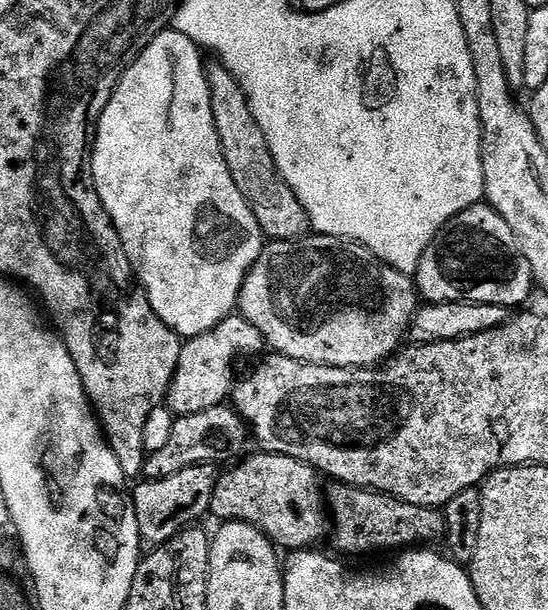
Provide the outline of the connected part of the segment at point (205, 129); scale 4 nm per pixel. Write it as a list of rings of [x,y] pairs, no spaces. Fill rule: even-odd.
[[[167,27],[167,29],[165,29],[165,31],[163,31],[163,33],[161,33],[161,34],[160,34],[160,35],[156,35],[156,39],[152,39],[152,43],[148,43],[148,47],[144,47],[144,51],[143,51],[143,52],[142,52],[142,53],[141,53],[141,54],[140,54],[140,56],[138,56],[138,58],[137,58],[137,59],[135,59],[135,60],[134,60],[134,61],[133,61],[133,63],[131,63],[131,64],[130,64],[130,66],[129,66],[129,67],[128,67],[128,71],[127,71],[127,72],[126,72],[126,74],[125,74],[125,75],[123,75],[123,76],[122,76],[122,78],[121,78],[121,79],[120,79],[120,83],[119,83],[119,84],[118,84],[118,86],[117,86],[117,87],[116,87],[116,91],[115,91],[115,92],[114,92],[114,94],[113,94],[113,95],[112,95],[112,99],[111,99],[111,100],[110,100],[110,102],[109,102],[109,103],[108,103],[108,107],[104,107],[104,111],[103,111],[103,112],[102,112],[102,114],[101,114],[101,115],[100,115],[100,119],[99,119],[99,120],[98,120],[98,134],[96,134],[96,136],[95,136],[95,137],[94,137],[94,153],[93,153],[93,154],[92,154],[92,175],[93,175],[93,176],[94,176],[94,190],[95,190],[95,191],[96,191],[96,192],[97,192],[97,193],[98,193],[98,194],[99,194],[99,195],[100,195],[100,199],[101,199],[101,200],[102,200],[102,202],[103,202],[103,203],[104,203],[104,207],[105,207],[105,208],[106,208],[106,210],[107,210],[107,211],[108,211],[108,215],[109,215],[109,216],[110,216],[110,218],[111,218],[111,219],[112,219],[112,223],[113,223],[113,224],[114,224],[114,226],[115,226],[115,227],[116,227],[116,231],[117,231],[117,232],[118,232],[118,234],[119,234],[119,235],[120,235],[120,239],[121,239],[121,240],[122,240],[122,250],[124,250],[124,251],[125,251],[125,253],[126,253],[126,254],[127,254],[127,255],[128,255],[128,259],[129,259],[129,260],[130,260],[130,262],[131,262],[131,263],[132,263],[132,267],[133,267],[133,268],[134,268],[134,275],[135,275],[135,277],[137,277],[137,279],[138,279],[138,284],[139,284],[139,285],[141,285],[141,287],[142,287],[142,290],[144,290],[144,291],[145,291],[145,292],[146,292],[146,294],[147,294],[147,295],[148,295],[148,303],[152,303],[152,311],[156,311],[156,315],[157,315],[157,316],[158,316],[158,318],[159,318],[159,319],[161,319],[161,321],[162,321],[162,322],[164,322],[164,323],[165,323],[165,325],[167,325],[167,327],[168,327],[168,328],[169,328],[169,329],[171,329],[171,330],[172,330],[172,332],[174,332],[174,333],[177,333],[177,334],[178,334],[178,336],[179,336],[179,337],[181,337],[181,338],[183,338],[183,339],[189,339],[189,338],[191,338],[191,337],[195,337],[195,336],[196,336],[196,335],[204,335],[204,334],[205,334],[205,333],[207,333],[207,332],[208,332],[208,331],[212,331],[212,327],[216,327],[216,323],[220,323],[220,322],[221,322],[221,321],[222,321],[222,320],[223,320],[223,319],[224,319],[224,318],[225,318],[225,317],[228,317],[228,316],[231,316],[231,314],[233,314],[233,313],[234,313],[234,312],[235,312],[235,310],[237,310],[237,307],[238,307],[238,296],[239,296],[239,295],[240,295],[240,291],[241,291],[241,290],[242,290],[242,284],[243,284],[243,283],[244,283],[244,279],[245,279],[245,278],[246,278],[246,276],[247,276],[247,275],[248,275],[248,271],[249,271],[249,270],[250,270],[250,269],[251,269],[251,268],[252,268],[252,266],[253,266],[253,265],[254,265],[254,264],[255,264],[255,263],[256,263],[256,259],[260,259],[260,255],[261,255],[261,254],[262,254],[262,247],[263,247],[263,244],[264,244],[264,238],[263,238],[263,236],[262,236],[262,232],[261,232],[261,231],[260,231],[260,223],[259,223],[259,222],[258,222],[258,220],[257,220],[257,219],[256,219],[256,215],[252,215],[252,207],[248,207],[248,203],[244,203],[244,195],[240,195],[240,187],[236,187],[236,179],[232,179],[232,171],[228,171],[228,163],[224,163],[224,151],[223,151],[223,150],[222,150],[222,148],[221,148],[221,147],[220,147],[220,135],[216,135],[216,119],[212,119],[212,99],[211,99],[211,98],[210,98],[210,92],[209,92],[209,91],[208,91],[208,79],[207,79],[207,78],[206,78],[206,65],[205,65],[205,64],[204,64],[204,60],[203,60],[203,61],[202,61],[202,56],[204,56],[204,53],[203,53],[203,50],[202,50],[202,49],[201,49],[201,48],[200,48],[200,47],[199,47],[199,45],[198,45],[198,44],[196,44],[196,42],[194,42],[194,41],[193,41],[193,40],[192,40],[192,39],[188,39],[188,35],[180,35],[180,34],[179,34],[179,33],[177,33],[177,32],[176,32],[176,31],[175,31],[175,30],[174,30],[174,28],[173,28],[173,27]]]

